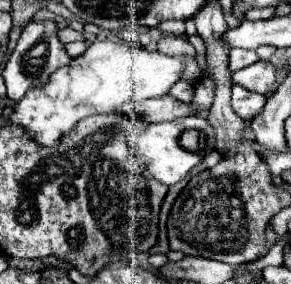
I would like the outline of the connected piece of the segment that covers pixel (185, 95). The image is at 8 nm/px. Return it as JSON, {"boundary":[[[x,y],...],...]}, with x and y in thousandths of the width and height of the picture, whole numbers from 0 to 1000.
{"boundary":[[[619,282],[591,303],[584,317],[584,338],[598,338],[605,352],[619,359],[653,359],[667,345],[667,317],[674,317],[674,296],[667,289],[639,289],[639,282]]]}

